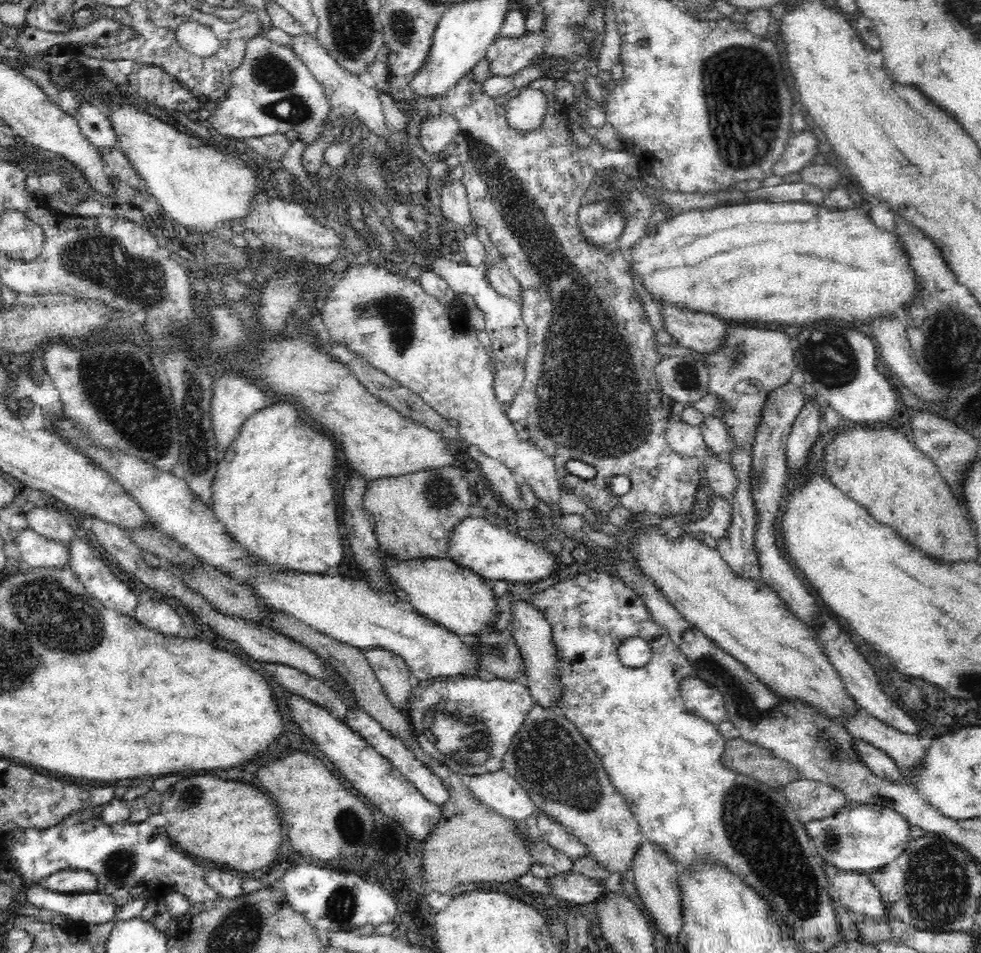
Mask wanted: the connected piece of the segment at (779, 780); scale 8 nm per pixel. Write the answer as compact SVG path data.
M742 738L729 739L724 744L720 763L726 770L732 770L739 776L749 775L776 790L798 779L798 772L788 761L776 758L769 750Z

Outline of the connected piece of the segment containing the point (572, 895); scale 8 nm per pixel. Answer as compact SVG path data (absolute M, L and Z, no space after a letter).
M576 873L567 874L563 877L547 878L547 880L551 881L554 896L579 904L581 908L586 904L596 906L610 895L618 896L610 888L606 888L602 882L590 880Z

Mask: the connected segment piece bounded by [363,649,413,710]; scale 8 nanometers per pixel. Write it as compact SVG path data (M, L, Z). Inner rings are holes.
M384 649L363 651L392 706L398 710L404 710L409 704L413 688L409 681L412 674L405 660Z

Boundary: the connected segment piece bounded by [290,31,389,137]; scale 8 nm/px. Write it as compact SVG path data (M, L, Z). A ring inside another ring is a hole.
M305 31L292 34L290 44L293 51L300 57L300 60L315 76L315 79L326 87L326 95L331 102L333 110L335 110L335 114L340 114L340 112L355 114L355 118L362 123L366 123L371 132L378 136L388 137L388 126L382 115L380 99L378 98L379 92L376 88L366 86L360 80L360 73L354 74L345 66L342 66L315 35L308 34Z

